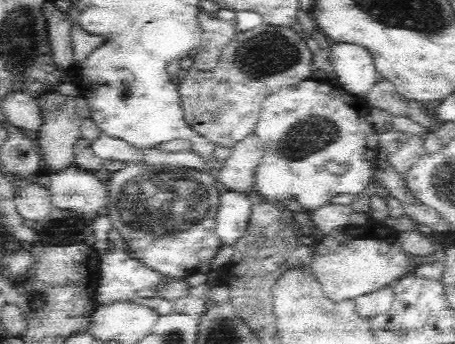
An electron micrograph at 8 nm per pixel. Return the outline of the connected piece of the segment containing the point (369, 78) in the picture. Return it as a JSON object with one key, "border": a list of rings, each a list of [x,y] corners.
{"border":[[[339,42],[331,47],[330,62],[333,71],[337,75],[335,83],[347,93],[354,94],[357,97],[365,98],[371,87],[378,82],[377,68],[375,60],[369,50],[357,43]]]}

